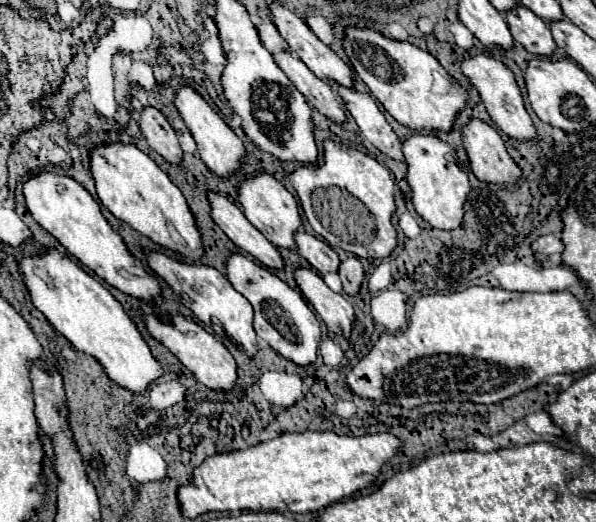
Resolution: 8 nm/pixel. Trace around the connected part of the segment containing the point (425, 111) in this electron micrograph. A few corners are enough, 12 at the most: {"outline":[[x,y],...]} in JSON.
{"outline":[[369,27],[343,49],[385,111],[449,131],[467,91],[427,51]]}

